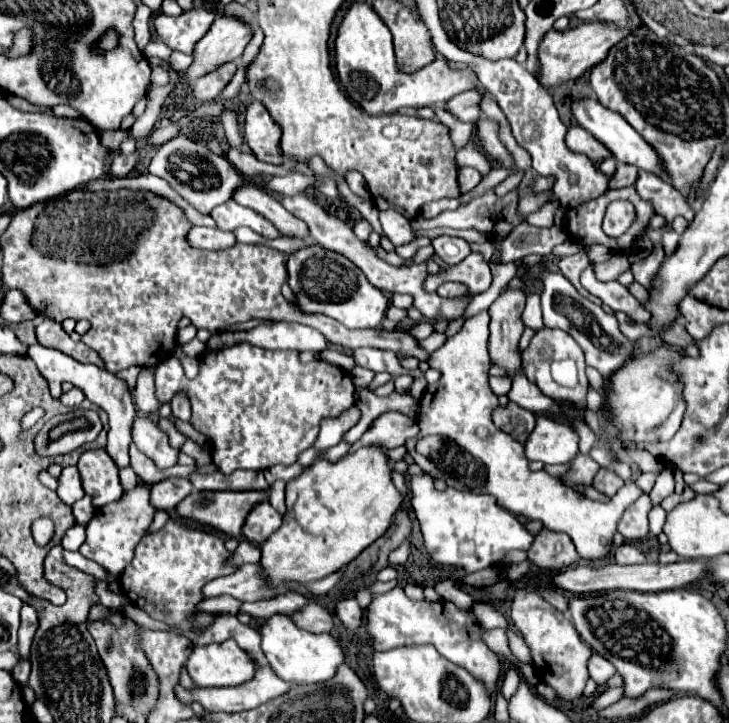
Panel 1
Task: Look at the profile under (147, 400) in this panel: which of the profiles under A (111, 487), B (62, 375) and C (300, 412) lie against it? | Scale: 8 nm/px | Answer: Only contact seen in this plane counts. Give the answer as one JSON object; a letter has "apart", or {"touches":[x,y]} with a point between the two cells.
{"A":"apart","B":{"touches":[134,403]},"C":{"touches":[155,389]}}

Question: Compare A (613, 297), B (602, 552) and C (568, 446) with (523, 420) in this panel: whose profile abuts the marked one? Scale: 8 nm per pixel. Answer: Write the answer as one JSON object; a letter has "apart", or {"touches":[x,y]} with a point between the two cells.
{"A":"apart","B":{"touches":[501,428]},"C":{"touches":[531,431]}}

